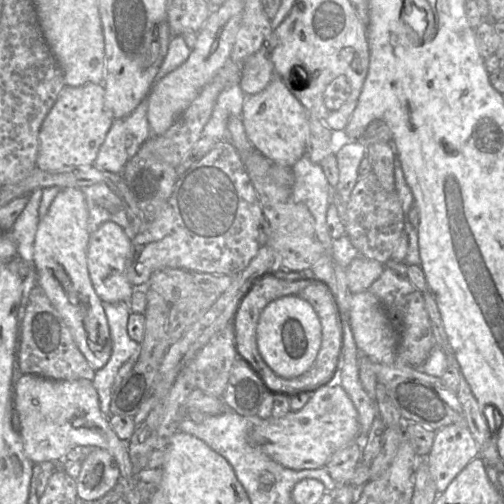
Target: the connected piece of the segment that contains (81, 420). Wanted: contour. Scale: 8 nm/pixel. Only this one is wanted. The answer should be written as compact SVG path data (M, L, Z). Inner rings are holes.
M23 374L15 381L13 388L13 410L18 421L25 455L34 464L63 461L64 456L72 448L93 446L104 449L111 454L120 470L121 477L129 478L133 475L133 466L128 455L127 444L115 435L107 416L101 412L99 396L92 381L87 379L54 380L37 375Z

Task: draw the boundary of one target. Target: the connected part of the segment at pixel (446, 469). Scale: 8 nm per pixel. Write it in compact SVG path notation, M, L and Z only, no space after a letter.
M465 415L464 420L437 430L426 458L439 493L445 491L451 481L479 454L479 447L468 428Z

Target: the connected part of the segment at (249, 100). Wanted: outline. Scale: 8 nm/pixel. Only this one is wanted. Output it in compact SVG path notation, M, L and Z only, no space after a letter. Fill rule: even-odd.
M273 82L261 93L247 96L240 118L253 148L270 161L292 167L305 155L309 114L283 83Z

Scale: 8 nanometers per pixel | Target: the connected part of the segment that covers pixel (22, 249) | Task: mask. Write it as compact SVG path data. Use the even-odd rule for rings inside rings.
M42 189L31 192L27 204L16 219L9 234L17 245L19 255L28 263L33 261L34 241L39 223L39 205Z

